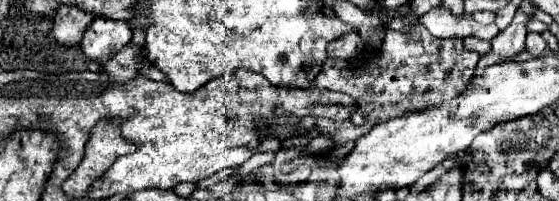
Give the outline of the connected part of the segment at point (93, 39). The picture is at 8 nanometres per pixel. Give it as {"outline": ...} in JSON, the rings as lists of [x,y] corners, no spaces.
{"outline":[[[94,17],[94,21],[88,25],[84,33],[82,49],[90,59],[104,63],[124,45],[128,45],[130,39],[132,29],[126,21],[110,21],[108,17]]]}

